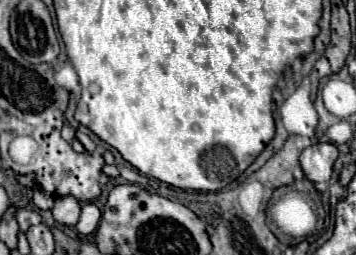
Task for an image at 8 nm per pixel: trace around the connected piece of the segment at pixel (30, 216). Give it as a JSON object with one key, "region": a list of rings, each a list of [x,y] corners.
{"region":[[[20,208],[20,210],[16,210],[16,220],[18,220],[18,224],[20,224],[20,230],[26,232],[32,224],[40,224],[40,214],[34,212],[34,210]]]}

